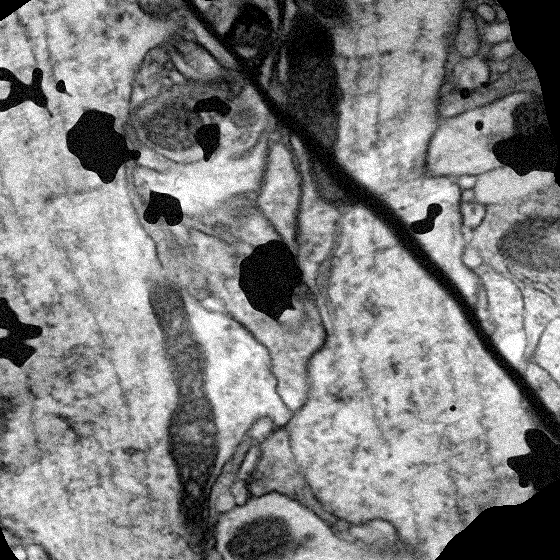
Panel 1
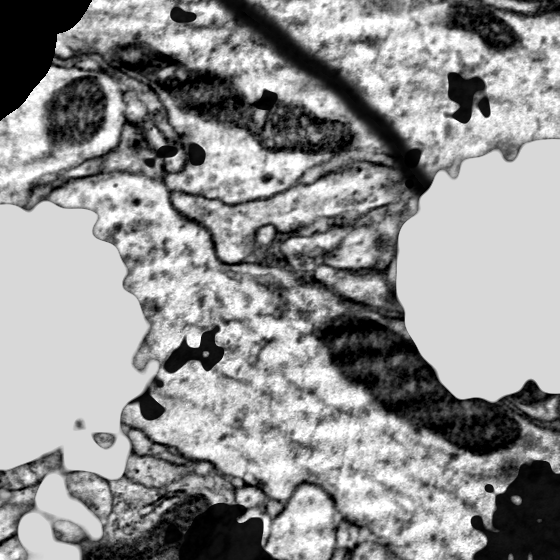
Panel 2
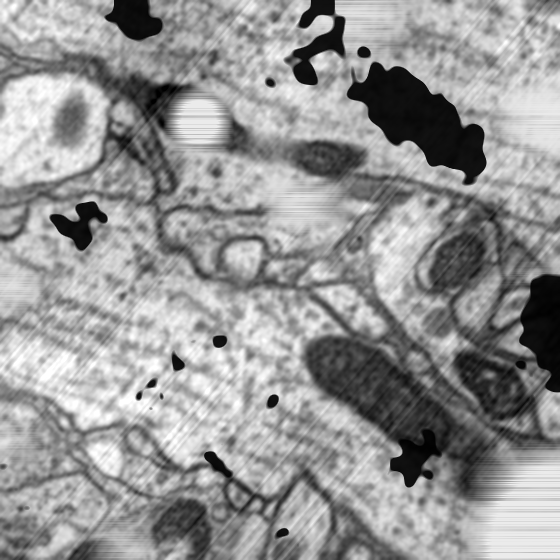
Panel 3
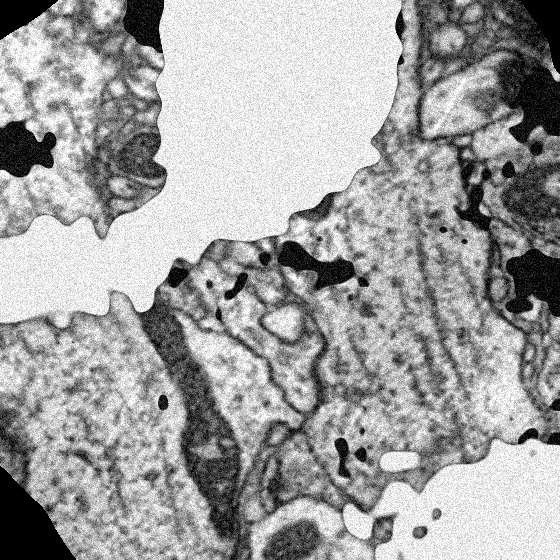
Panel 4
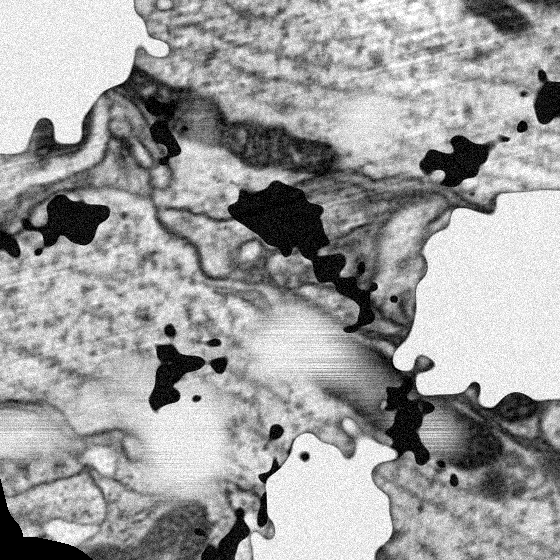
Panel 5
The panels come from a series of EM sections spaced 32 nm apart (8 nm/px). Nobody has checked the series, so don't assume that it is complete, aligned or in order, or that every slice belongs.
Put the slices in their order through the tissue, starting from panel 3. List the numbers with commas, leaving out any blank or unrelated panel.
3, 4, 1, 5, 2

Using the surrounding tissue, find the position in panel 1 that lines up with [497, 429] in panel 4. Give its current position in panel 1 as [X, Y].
[487, 445]

